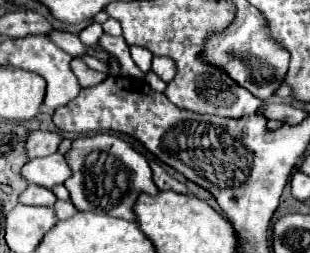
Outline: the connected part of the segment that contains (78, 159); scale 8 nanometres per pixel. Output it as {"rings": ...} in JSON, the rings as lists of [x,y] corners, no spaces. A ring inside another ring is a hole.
{"rings":[[[95,133],[85,135],[73,141],[71,151],[65,155],[67,163],[73,171],[71,179],[65,181],[65,187],[71,193],[71,203],[77,207],[77,211],[89,211],[99,215],[111,215],[121,217],[127,221],[137,221],[133,205],[141,193],[157,195],[159,189],[153,183],[151,167],[147,159],[137,153],[131,143],[125,139],[111,135],[111,133]],[[91,153],[97,153],[97,163],[87,167],[87,159]]]}

